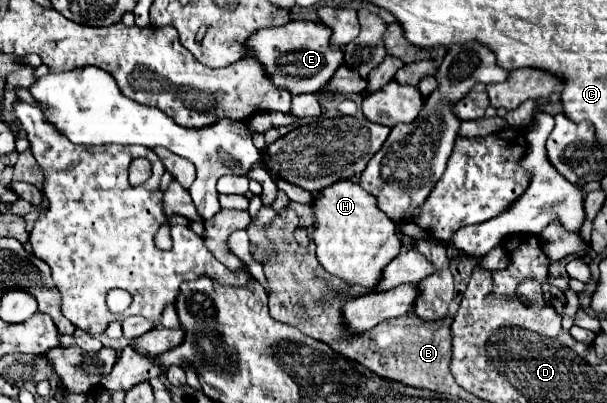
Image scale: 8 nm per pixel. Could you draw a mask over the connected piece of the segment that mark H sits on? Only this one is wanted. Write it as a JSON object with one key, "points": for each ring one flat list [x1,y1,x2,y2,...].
{"points":[[344,180,318,192,318,198,312,200,312,210,312,240,324,270,340,276,346,284,374,288,380,280,382,268,396,258,402,248,396,224,376,208,376,198,372,198,372,194,368,194,358,182]]}

